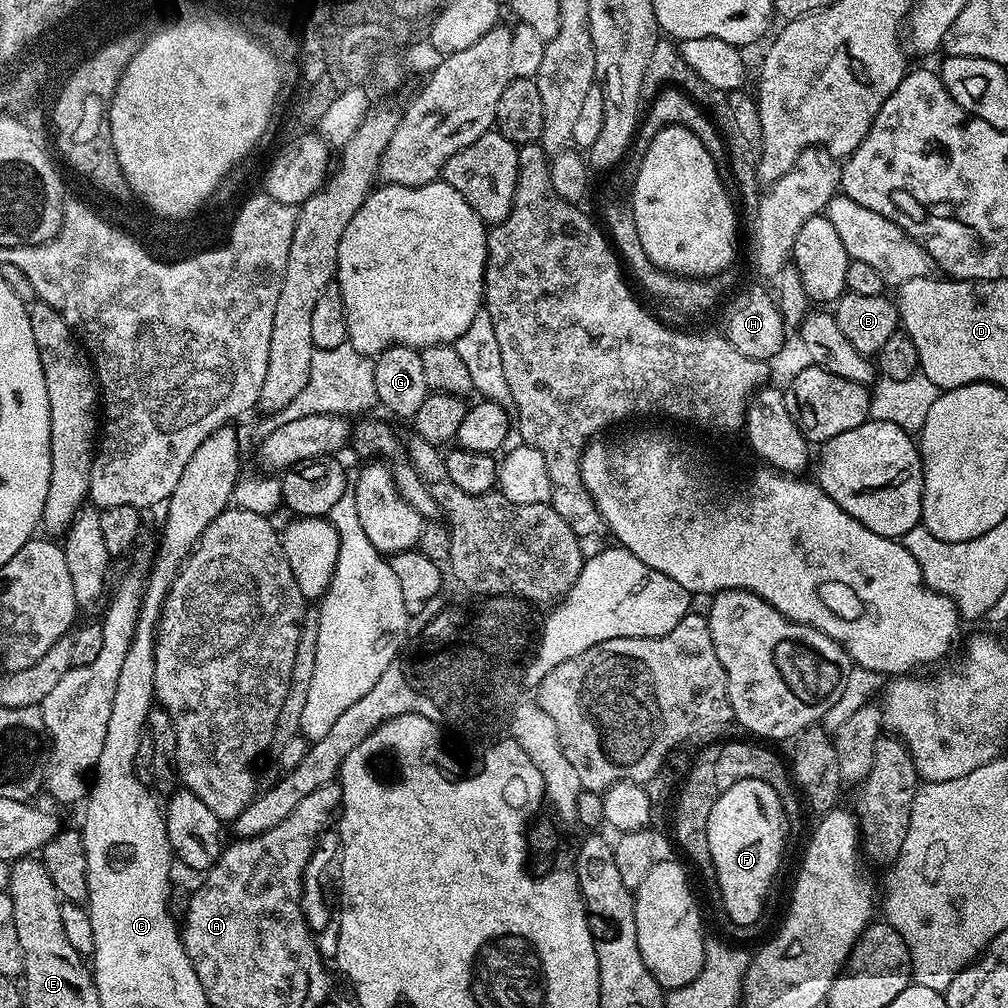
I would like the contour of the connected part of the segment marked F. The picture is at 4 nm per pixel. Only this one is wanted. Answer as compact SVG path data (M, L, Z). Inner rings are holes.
M746 778L723 789L710 811L706 835L710 844L711 871L716 874L725 914L740 928L758 923L764 912L768 891L776 880L776 871L784 856L784 843L790 837L788 818L774 786L758 778Z

